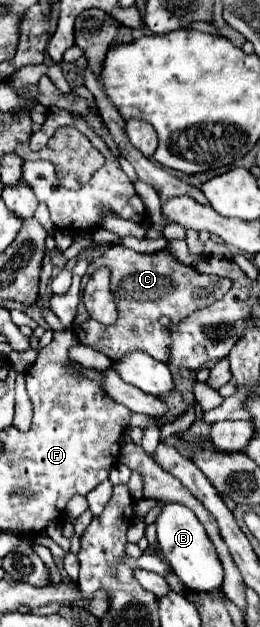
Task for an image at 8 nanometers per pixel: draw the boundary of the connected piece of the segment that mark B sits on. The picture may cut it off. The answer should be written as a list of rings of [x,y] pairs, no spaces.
[[[165,503],[161,515],[157,517],[157,539],[159,545],[171,563],[175,575],[193,591],[213,591],[221,589],[223,585],[223,565],[217,557],[215,545],[211,543],[209,535],[205,533],[205,527],[199,523],[195,513],[183,505],[177,503]]]

